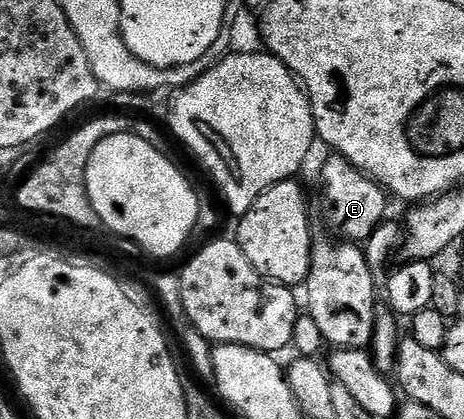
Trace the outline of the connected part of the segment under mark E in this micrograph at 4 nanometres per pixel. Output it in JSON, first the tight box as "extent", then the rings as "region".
{"extent":[320,153,390,244],"region":[[[335,153],[329,156],[320,171],[320,179],[324,182],[324,203],[328,206],[328,227],[333,231],[331,234],[341,235],[339,238],[345,243],[367,244],[369,237],[389,218],[390,196],[371,176],[350,165],[346,157]]]}

